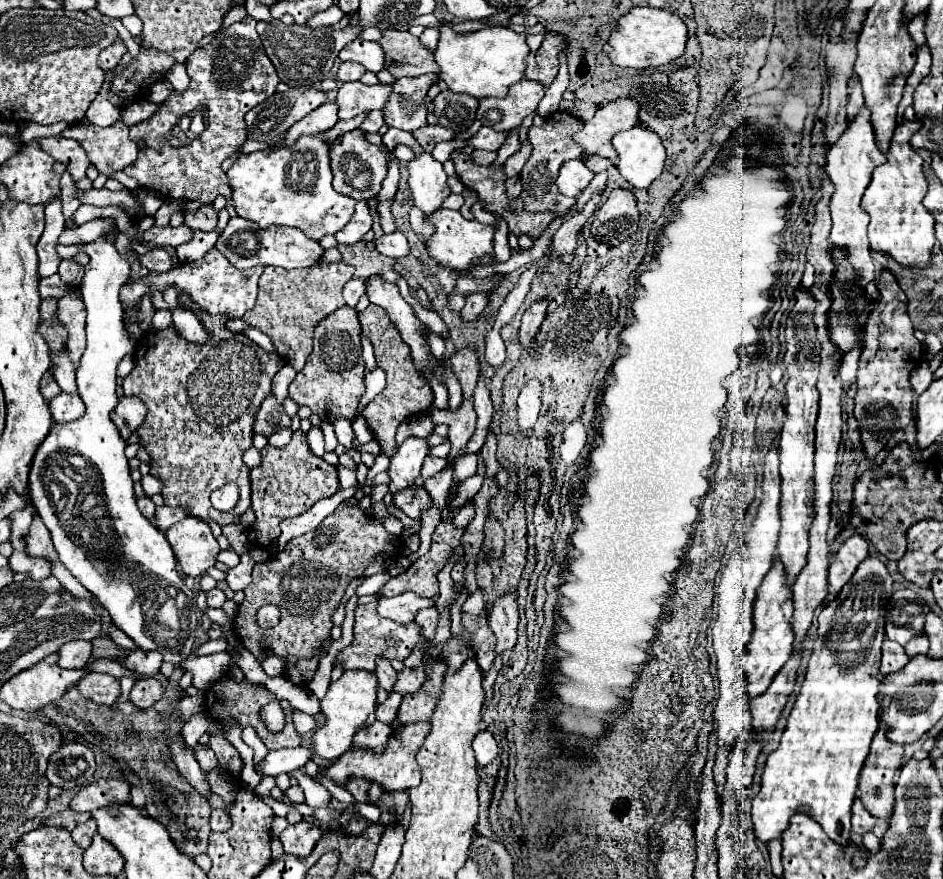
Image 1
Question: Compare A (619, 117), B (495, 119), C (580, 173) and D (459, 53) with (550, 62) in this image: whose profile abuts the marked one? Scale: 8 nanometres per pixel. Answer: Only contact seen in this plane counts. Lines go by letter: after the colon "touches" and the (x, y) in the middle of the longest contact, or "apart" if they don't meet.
A: apart
B: touches (535, 81)
C: apart
D: touches (525, 64)

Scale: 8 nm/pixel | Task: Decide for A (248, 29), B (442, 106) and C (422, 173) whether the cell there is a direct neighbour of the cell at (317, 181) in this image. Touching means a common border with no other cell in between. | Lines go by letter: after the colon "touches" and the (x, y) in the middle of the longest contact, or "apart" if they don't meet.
A: touches (228, 184)
B: apart
C: apart

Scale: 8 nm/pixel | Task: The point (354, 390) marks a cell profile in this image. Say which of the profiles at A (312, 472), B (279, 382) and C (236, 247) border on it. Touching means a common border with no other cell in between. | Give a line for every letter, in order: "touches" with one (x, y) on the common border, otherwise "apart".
A: apart
B: touches (289, 384)
C: apart

